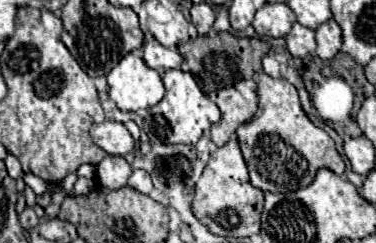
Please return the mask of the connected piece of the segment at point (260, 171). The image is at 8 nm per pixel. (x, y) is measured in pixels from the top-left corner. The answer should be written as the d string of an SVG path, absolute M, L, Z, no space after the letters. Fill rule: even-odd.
M265 73L257 83L259 107L251 121L237 129L237 139L249 167L251 183L261 191L289 193L307 187L319 169L331 169L343 175L345 163L335 149L333 139L319 127L315 127L301 109L297 89L285 79L273 79Z

